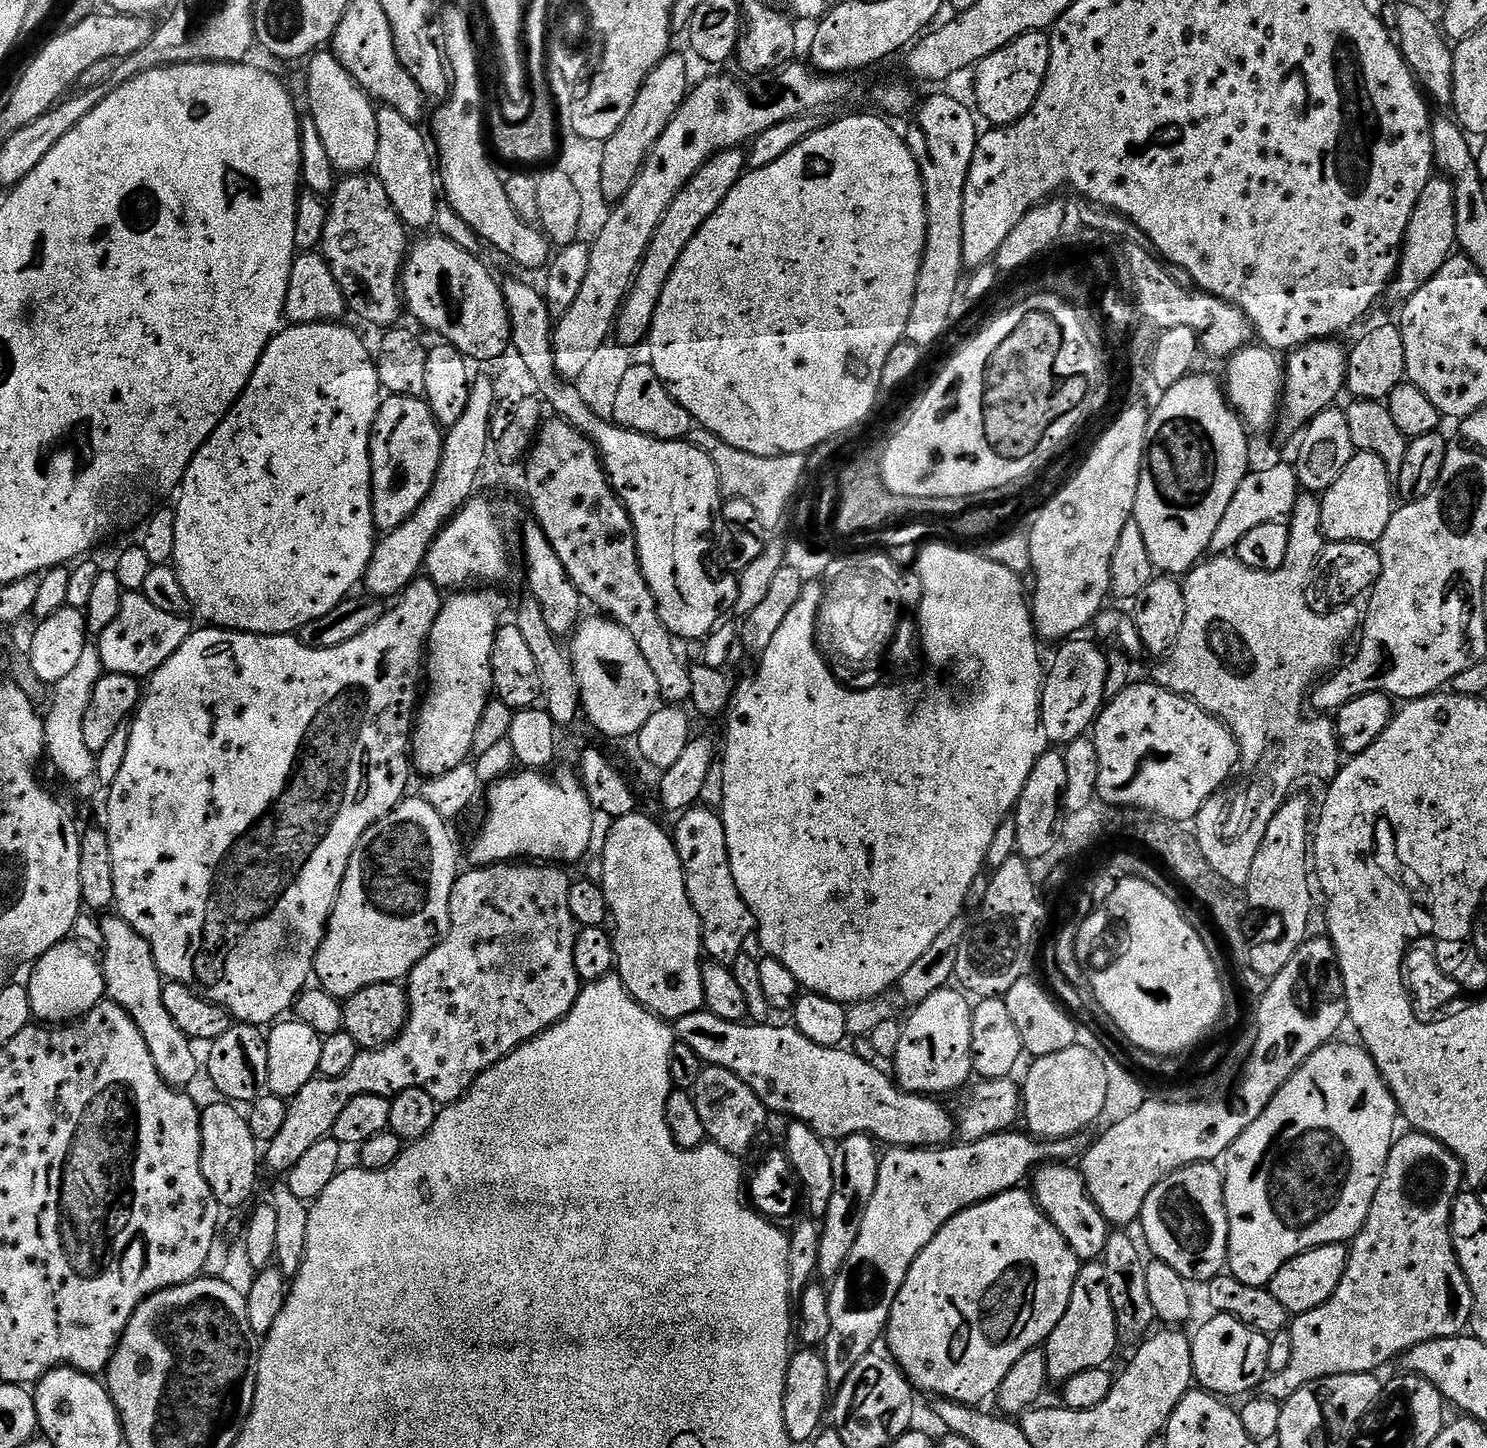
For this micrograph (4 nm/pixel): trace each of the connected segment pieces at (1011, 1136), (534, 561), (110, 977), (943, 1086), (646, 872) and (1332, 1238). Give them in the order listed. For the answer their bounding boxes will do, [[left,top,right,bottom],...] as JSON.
[[822,1131,1090,1389],[520,518,582,638],[99,914,202,1090],[894,987,973,1098],[602,812,704,1022],[1222,1042,1398,1288]]

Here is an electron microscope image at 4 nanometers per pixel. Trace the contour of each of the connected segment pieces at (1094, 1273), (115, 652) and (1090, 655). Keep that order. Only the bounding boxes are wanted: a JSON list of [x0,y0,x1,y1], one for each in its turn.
[[1043,1262,1118,1386],[98,591,194,678],[1040,638,1107,746]]

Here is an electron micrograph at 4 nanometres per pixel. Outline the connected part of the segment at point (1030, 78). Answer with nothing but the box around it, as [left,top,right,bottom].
[974,31,1050,126]

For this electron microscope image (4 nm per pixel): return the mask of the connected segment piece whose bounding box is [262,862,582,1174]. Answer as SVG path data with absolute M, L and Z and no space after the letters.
M511 862L492 864L488 867L472 866L468 870L469 872L461 871L457 875L454 890L450 894L450 930L444 935L443 942L434 946L434 950L430 950L430 954L426 954L426 958L422 958L422 962L414 965L406 977L408 1021L403 1030L400 1031L399 1038L381 1048L369 1048L360 1051L358 1058L354 1058L354 1063L350 1065L350 1070L346 1070L346 1074L342 1074L338 1078L318 1074L313 1080L306 1082L306 1086L302 1086L302 1090L298 1090L298 1094L291 1096L286 1110L286 1123L282 1125L282 1131L267 1144L266 1151L262 1156L267 1171L269 1168L272 1172L286 1174L294 1166L298 1166L298 1162L305 1156L306 1150L310 1150L310 1146L331 1137L334 1122L338 1122L342 1110L346 1110L346 1106L362 1094L378 1094L391 1098L402 1090L417 1088L418 1090L426 1090L426 1094L430 1094L430 1098L434 1098L437 1105L451 1106L459 1102L471 1090L475 1080L481 1079L485 1072L499 1064L502 1058L506 1058L515 1048L519 1048L524 1041L532 1040L550 1026L554 1026L572 1009L580 993L582 981L574 966L574 942L576 941L578 925L574 914L570 914L570 890L568 889L570 876L563 872L565 869L560 866L541 866L536 862Z

